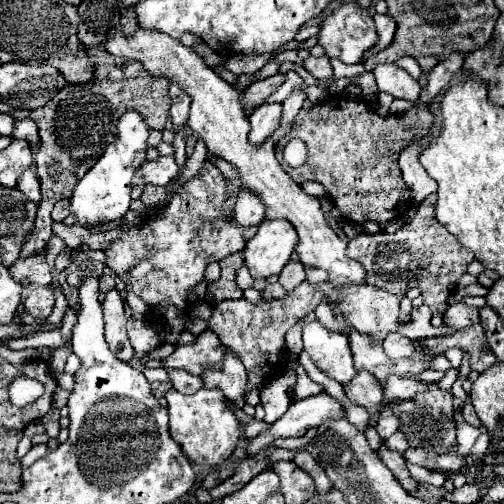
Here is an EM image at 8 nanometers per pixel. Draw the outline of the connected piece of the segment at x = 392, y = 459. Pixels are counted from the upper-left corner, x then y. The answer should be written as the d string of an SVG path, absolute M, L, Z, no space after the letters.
M382 446L382 448L380 448L380 460L392 470L392 474L396 476L396 480L400 482L400 486L404 486L404 490L408 490L410 494L416 492L418 484L416 484L416 480L408 474L408 470L406 470L406 460L404 460L402 454L392 452L392 450L388 450L386 446Z

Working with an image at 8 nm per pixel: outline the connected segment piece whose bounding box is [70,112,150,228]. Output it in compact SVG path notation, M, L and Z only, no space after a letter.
M126 112L116 126L116 140L104 150L100 160L88 170L88 174L76 184L74 194L70 198L70 214L76 216L78 224L88 226L104 226L110 220L118 220L128 212L130 206L130 180L134 172L146 162L148 150L148 134L150 128L144 124L138 112Z

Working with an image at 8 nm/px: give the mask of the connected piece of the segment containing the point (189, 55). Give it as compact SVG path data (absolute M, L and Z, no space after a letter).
M138 28L132 36L116 34L106 42L106 50L120 58L132 58L140 60L152 76L164 76L168 82L176 82L190 98L190 118L188 126L206 142L208 152L224 158L232 166L236 166L238 176L242 180L242 188L254 192L262 198L262 204L266 208L266 218L284 218L288 220L296 232L298 232L298 244L296 252L304 266L324 268L330 276L330 280L340 286L344 282L364 282L364 268L360 262L350 260L346 256L346 242L342 242L328 226L324 212L320 208L320 200L306 194L300 184L296 184L278 164L274 156L274 144L268 138L266 144L254 146L248 140L250 122L244 114L240 92L234 90L228 82L224 82L212 68L206 66L206 62L192 50L180 44L180 40L174 40L172 36L160 32L160 30L144 30Z

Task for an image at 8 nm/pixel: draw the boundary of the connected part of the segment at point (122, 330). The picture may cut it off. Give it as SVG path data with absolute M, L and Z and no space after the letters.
M116 290L108 292L102 302L102 310L104 310L104 322L106 322L106 342L108 342L110 350L122 362L134 360L136 352L126 334L126 314L124 314L122 296Z

